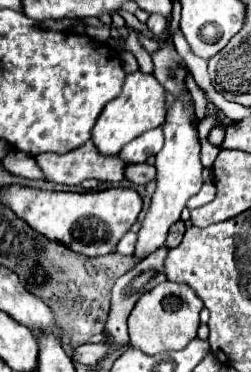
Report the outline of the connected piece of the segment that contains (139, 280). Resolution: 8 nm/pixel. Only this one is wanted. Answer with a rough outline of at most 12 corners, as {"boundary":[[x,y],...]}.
{"boundary":[[163,245],[113,285],[105,331],[127,343],[127,317],[165,279]]}

